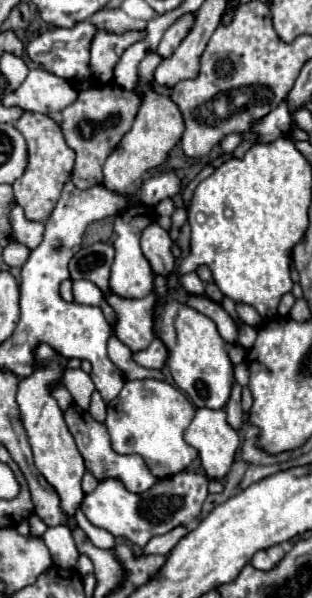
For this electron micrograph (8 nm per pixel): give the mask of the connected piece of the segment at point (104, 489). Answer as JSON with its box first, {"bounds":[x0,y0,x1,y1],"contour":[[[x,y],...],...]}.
{"bounds":[82,471,208,547],"contour":[[[182,471],[174,477],[160,479],[146,493],[136,495],[124,489],[124,485],[116,479],[104,479],[98,487],[84,495],[82,511],[88,521],[100,529],[106,529],[114,537],[124,537],[138,547],[144,547],[152,537],[166,535],[174,527],[190,527],[192,521],[202,513],[202,503],[208,497],[208,479],[196,471]]]}

